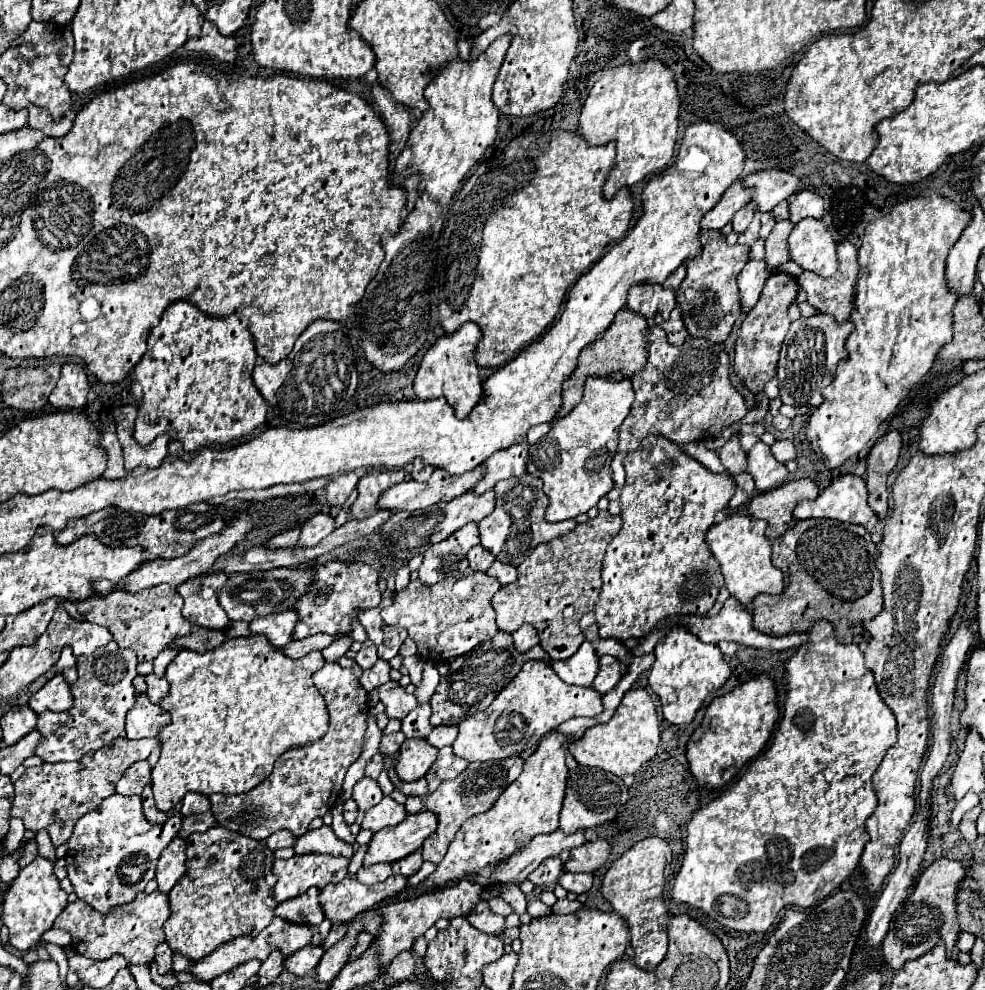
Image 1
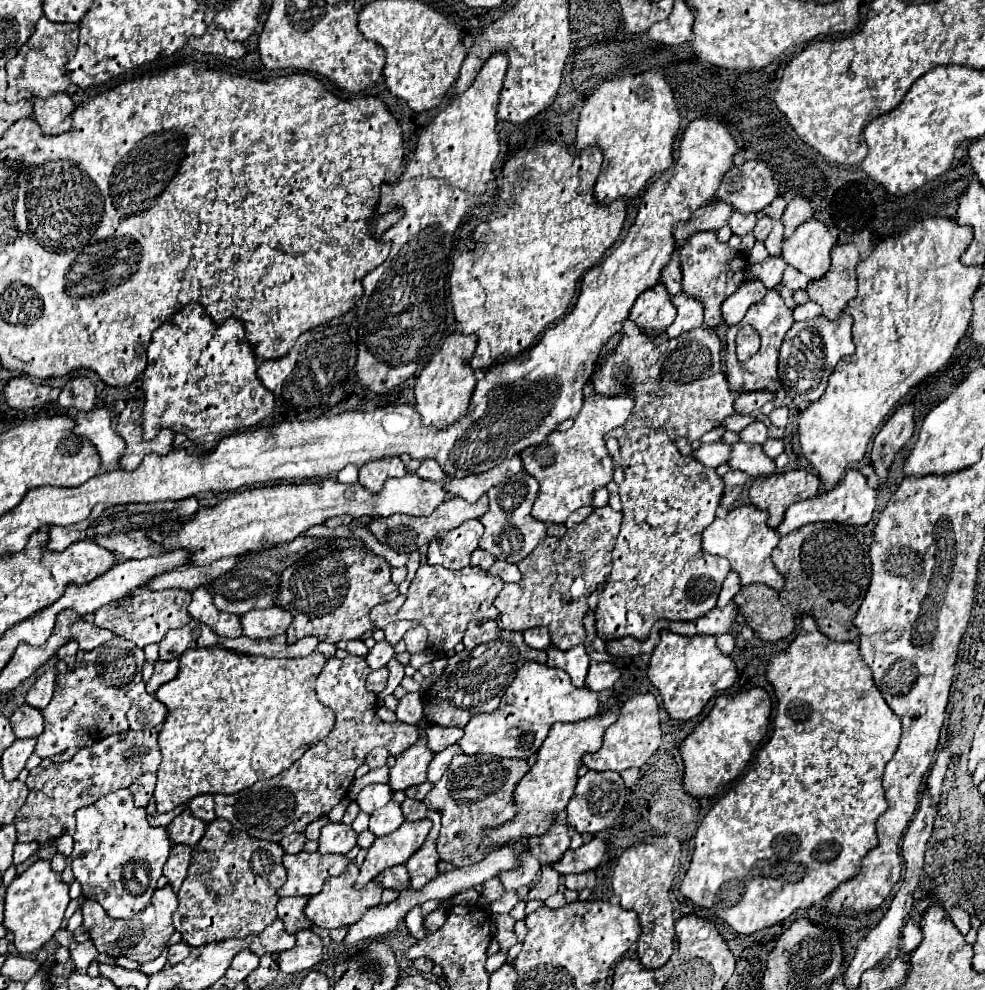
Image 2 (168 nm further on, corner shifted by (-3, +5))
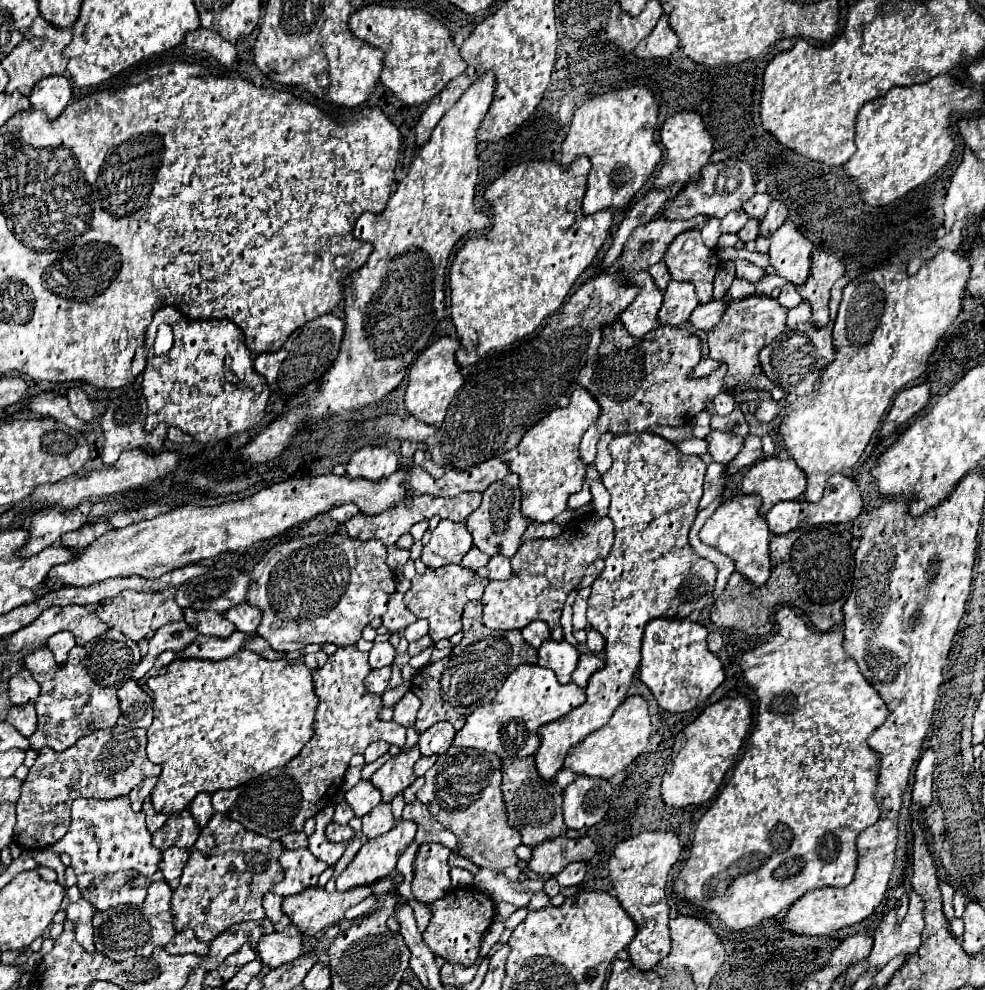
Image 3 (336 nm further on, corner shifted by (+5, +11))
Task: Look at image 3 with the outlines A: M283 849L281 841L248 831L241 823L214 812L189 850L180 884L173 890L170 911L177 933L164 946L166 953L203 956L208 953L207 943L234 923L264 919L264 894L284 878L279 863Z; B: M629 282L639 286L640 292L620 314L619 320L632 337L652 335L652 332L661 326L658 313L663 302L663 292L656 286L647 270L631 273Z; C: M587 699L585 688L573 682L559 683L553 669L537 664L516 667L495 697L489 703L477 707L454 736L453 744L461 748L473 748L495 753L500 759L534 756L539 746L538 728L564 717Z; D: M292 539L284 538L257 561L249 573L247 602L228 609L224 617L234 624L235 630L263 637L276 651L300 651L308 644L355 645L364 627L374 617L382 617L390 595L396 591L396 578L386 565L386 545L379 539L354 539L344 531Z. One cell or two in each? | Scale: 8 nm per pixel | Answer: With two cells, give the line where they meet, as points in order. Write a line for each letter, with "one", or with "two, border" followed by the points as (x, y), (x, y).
A: two, border (177, 932), (189, 928), (199, 940), (206, 943)
B: one
C: one
D: two, border (246, 602), (259, 608), (262, 613), (256, 633)

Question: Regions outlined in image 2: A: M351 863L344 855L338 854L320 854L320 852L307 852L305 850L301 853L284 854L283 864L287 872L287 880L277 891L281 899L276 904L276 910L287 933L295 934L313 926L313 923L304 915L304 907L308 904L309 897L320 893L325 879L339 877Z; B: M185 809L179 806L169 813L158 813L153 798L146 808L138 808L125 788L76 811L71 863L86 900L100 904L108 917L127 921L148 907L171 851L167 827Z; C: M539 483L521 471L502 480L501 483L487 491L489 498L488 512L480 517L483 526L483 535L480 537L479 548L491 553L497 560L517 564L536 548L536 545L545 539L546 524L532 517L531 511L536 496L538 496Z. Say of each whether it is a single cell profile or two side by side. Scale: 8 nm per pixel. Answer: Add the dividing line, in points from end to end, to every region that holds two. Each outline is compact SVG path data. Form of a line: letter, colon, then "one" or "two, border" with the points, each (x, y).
A: two, border (281, 898), (294, 895), (302, 895), (308, 898)
B: two, border (146, 808), (146, 820), (151, 825), (166, 827)
C: one

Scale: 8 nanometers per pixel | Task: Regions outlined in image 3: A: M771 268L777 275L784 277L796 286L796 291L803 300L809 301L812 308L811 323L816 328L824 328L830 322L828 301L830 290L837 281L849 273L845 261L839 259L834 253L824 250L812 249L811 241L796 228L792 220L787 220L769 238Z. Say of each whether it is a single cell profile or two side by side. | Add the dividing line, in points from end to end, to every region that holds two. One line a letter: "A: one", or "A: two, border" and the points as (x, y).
A: two, border (813, 249), (811, 251), (809, 274), (804, 282), (796, 286)

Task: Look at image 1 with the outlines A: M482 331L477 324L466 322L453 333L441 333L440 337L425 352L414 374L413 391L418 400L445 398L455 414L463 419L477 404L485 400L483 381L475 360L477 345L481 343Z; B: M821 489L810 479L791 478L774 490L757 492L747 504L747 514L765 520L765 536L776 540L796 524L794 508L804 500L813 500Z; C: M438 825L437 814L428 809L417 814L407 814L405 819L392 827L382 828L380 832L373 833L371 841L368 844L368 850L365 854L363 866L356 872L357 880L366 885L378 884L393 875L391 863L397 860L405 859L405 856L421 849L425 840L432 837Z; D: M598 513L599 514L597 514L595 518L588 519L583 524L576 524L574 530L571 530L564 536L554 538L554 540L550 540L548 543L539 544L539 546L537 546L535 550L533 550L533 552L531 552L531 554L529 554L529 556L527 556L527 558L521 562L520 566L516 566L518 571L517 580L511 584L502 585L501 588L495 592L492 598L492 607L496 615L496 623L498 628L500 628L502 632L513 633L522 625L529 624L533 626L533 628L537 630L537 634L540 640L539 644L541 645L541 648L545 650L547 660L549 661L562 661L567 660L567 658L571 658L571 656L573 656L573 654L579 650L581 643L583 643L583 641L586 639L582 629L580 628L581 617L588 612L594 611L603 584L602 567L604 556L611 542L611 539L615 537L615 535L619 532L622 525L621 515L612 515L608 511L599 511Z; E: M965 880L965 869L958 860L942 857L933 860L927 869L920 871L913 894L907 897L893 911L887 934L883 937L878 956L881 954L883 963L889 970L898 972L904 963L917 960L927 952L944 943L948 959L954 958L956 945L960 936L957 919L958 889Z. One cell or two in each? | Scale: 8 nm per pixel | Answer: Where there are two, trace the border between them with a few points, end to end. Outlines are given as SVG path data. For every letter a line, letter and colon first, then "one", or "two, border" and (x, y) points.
A: one
B: one
C: two, border (390, 864), (377, 862), (368, 866), (363, 865)
D: one
E: one

